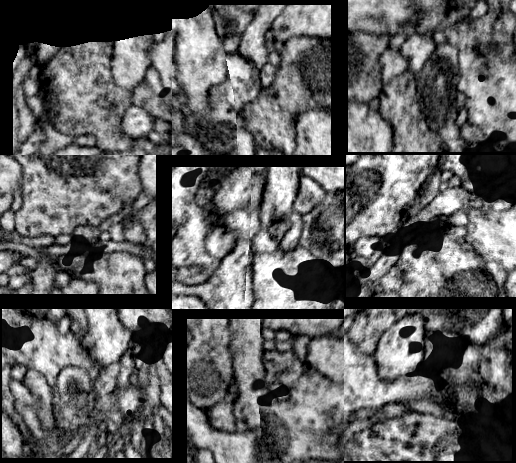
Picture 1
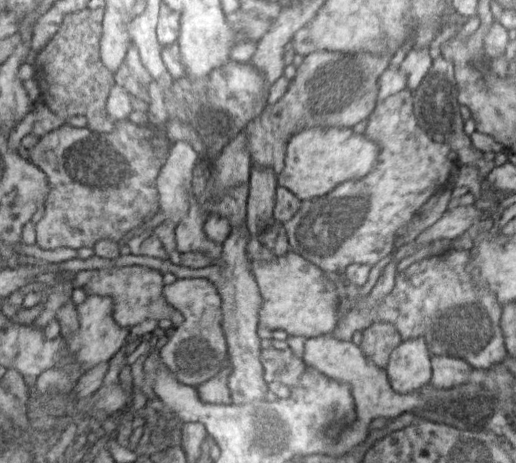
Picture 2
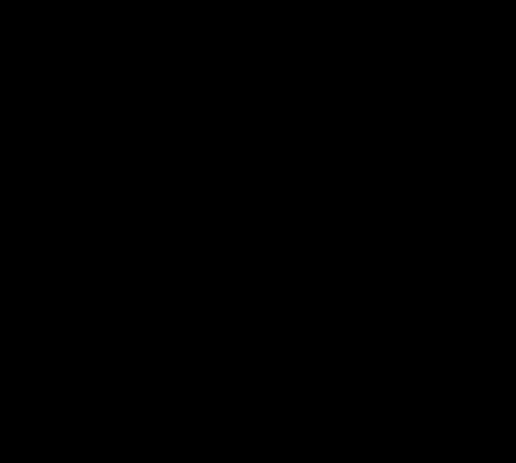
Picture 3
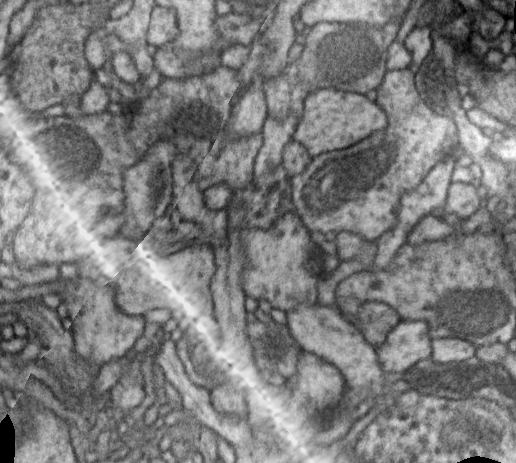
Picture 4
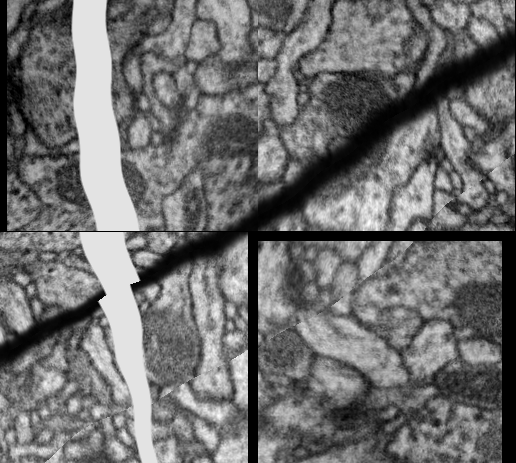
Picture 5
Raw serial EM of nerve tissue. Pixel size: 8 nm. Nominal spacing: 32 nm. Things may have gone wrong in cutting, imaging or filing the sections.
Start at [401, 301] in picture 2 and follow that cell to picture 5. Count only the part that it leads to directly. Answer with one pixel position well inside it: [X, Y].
[481, 284]

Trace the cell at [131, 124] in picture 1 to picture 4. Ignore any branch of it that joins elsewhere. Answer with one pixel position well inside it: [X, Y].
[96, 100]

